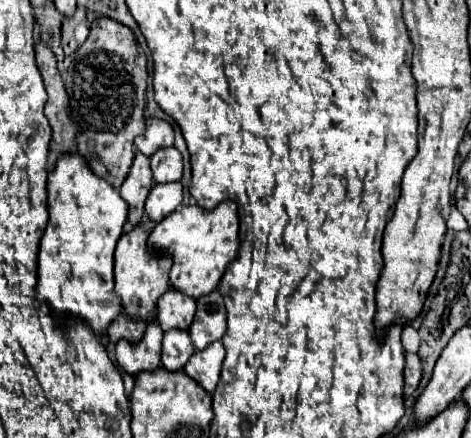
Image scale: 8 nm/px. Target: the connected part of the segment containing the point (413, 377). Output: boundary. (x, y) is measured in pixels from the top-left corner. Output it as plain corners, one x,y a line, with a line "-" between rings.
407,353
407,363
405,363
405,387
403,387
403,393
405,395
411,395
419,381
421,381
421,361
419,361
419,355
417,353

